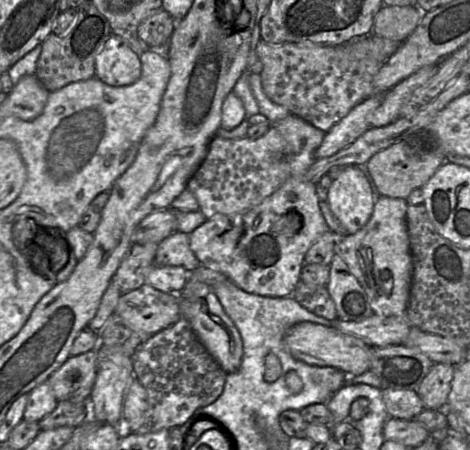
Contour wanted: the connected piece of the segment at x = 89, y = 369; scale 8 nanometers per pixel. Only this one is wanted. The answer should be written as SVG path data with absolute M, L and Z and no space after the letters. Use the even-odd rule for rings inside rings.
M97 349L70 356L47 380L60 401L88 402L97 376Z

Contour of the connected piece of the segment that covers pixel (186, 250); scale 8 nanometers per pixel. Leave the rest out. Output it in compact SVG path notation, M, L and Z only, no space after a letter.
M180 231L174 232L159 243L154 264L183 267L189 273L201 265L190 248L189 234Z

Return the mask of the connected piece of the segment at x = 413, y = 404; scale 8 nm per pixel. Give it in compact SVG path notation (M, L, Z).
M382 388L382 398L390 417L411 420L424 409L416 390Z

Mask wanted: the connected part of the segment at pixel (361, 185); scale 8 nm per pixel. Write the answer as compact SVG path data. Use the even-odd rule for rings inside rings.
M364 167L342 169L328 190L328 204L346 234L355 234L370 220L377 196Z

